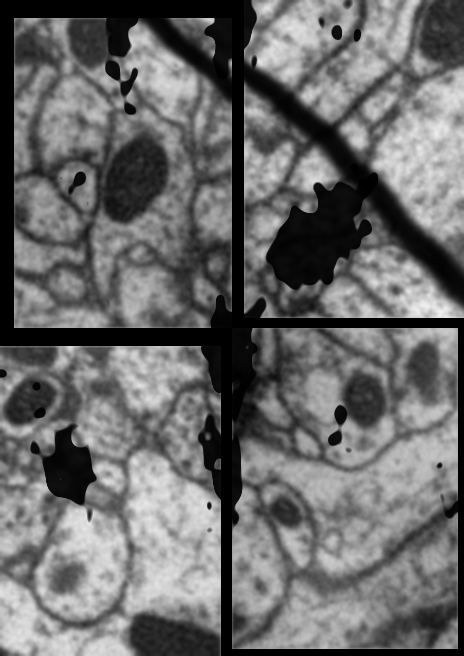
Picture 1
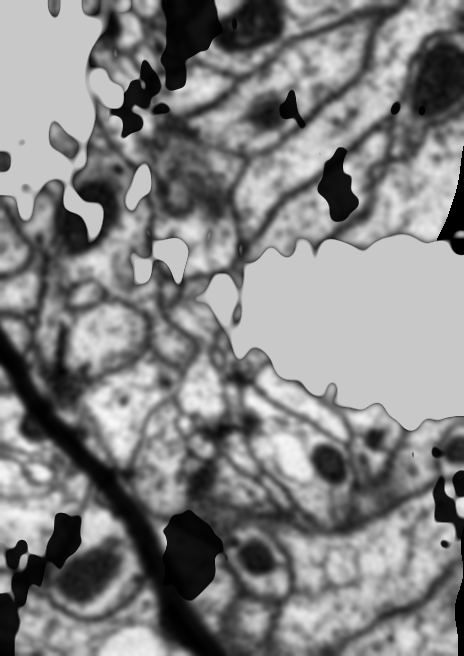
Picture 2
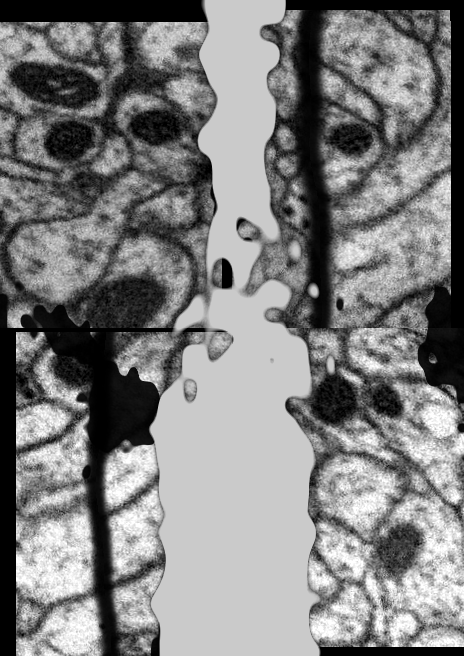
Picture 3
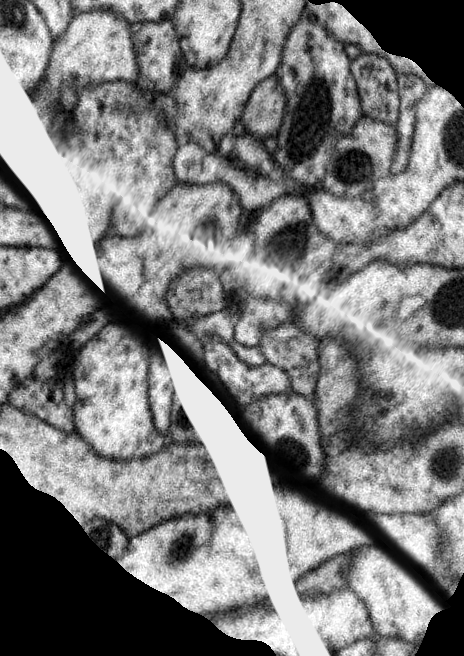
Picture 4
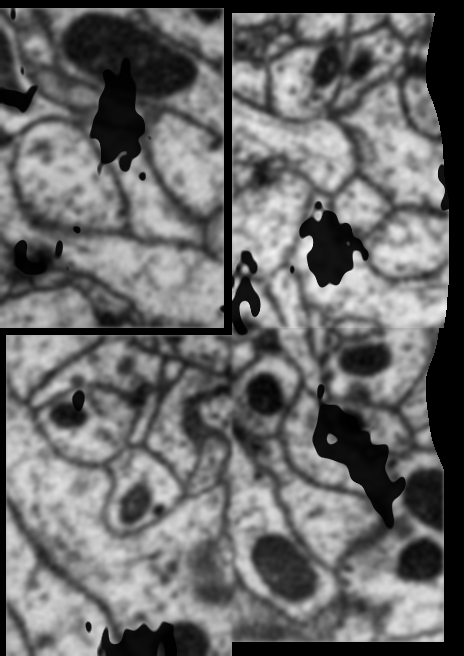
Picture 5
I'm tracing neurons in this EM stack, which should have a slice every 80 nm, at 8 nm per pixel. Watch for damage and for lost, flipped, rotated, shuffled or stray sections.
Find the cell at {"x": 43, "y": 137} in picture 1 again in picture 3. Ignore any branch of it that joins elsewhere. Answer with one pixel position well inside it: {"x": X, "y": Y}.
{"x": 359, "y": 491}

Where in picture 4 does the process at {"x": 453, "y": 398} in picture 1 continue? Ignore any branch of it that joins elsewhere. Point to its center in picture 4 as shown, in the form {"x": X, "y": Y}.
{"x": 110, "y": 406}

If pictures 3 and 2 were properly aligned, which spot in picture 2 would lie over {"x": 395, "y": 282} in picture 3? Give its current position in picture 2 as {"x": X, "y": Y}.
{"x": 371, "y": 607}

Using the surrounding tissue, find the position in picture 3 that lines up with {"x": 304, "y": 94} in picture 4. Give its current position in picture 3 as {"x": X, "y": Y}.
{"x": 39, "y": 68}

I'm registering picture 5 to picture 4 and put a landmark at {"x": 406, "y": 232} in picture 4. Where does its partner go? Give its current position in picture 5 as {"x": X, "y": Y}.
{"x": 313, "y": 483}

